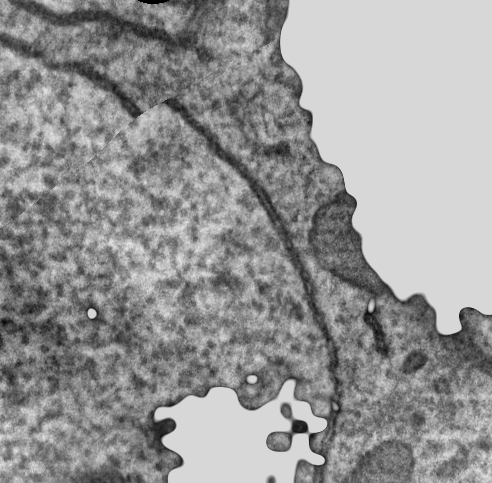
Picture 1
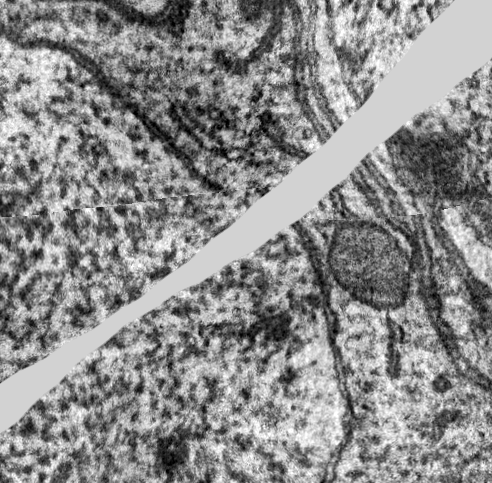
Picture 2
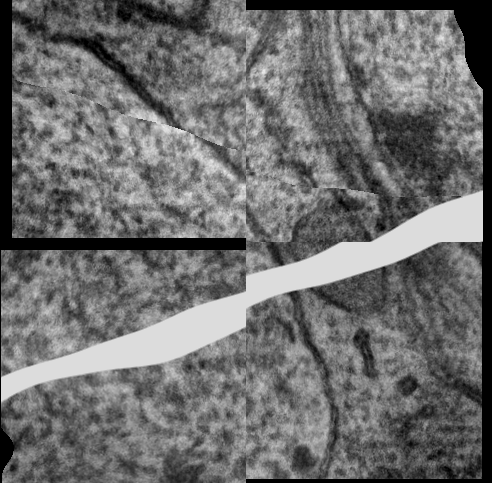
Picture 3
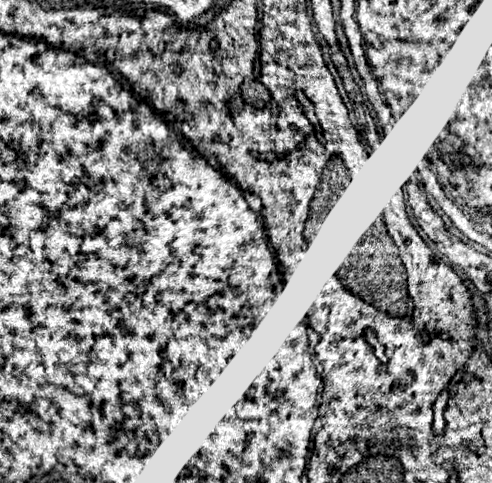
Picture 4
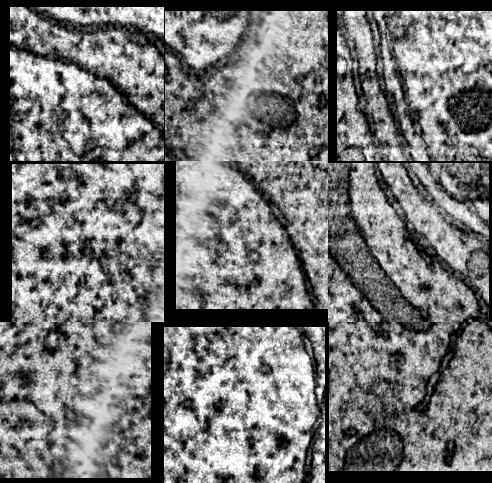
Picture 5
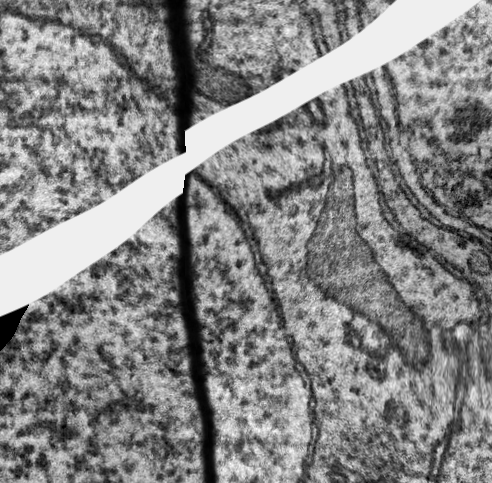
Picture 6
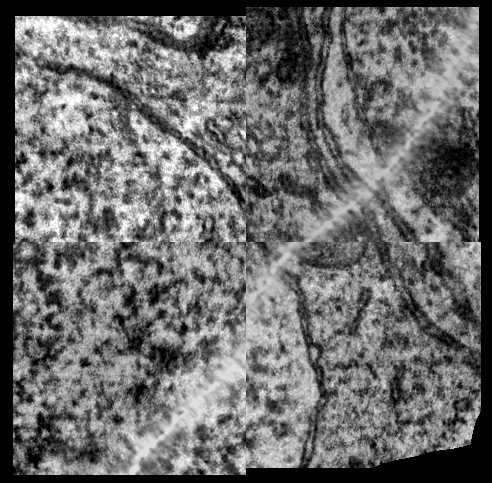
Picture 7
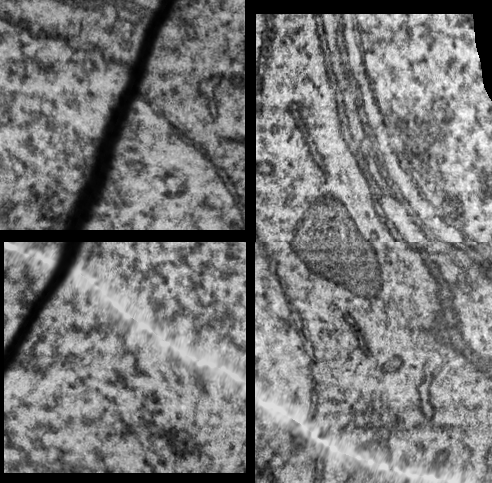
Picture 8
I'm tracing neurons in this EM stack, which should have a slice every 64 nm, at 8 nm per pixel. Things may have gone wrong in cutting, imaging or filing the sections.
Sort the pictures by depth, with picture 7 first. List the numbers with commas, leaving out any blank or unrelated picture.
7, 2, 3, 1, 8, 4, 6, 5

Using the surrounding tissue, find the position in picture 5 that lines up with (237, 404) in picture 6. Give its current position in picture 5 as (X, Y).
(242, 387)

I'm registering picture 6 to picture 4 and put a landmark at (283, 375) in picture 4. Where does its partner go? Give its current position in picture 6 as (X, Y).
(273, 380)

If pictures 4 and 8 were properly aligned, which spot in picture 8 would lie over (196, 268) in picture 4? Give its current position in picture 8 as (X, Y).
(184, 249)

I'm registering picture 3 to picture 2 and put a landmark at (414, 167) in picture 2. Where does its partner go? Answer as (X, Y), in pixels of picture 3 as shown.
(391, 142)

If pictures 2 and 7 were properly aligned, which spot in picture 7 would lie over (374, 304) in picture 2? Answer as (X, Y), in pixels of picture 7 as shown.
(333, 267)

